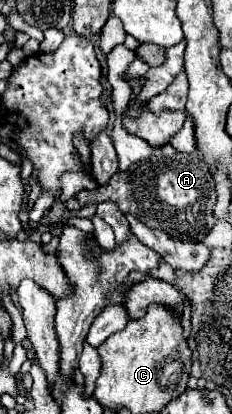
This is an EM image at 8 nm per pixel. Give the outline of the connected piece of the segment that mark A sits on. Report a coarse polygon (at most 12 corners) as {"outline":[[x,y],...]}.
{"outline":[[196,155],[148,159],[68,211],[114,201],[180,241],[214,227],[216,189]]}

